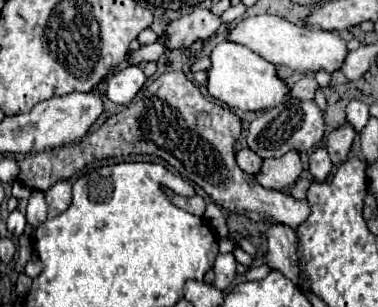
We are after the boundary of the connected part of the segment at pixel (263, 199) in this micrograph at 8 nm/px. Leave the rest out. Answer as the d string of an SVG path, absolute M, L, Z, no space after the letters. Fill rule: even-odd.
M170 71L148 85L130 105L108 117L98 129L90 131L78 145L26 155L18 161L18 181L28 189L48 191L56 181L72 177L86 163L108 157L152 155L168 163L184 179L200 185L216 205L242 213L252 221L284 223L296 229L310 215L308 201L298 201L284 193L278 193L276 197L274 191L260 187L254 175L240 171L234 153L234 143L238 141L240 131L242 121L232 109L204 97L184 71Z

